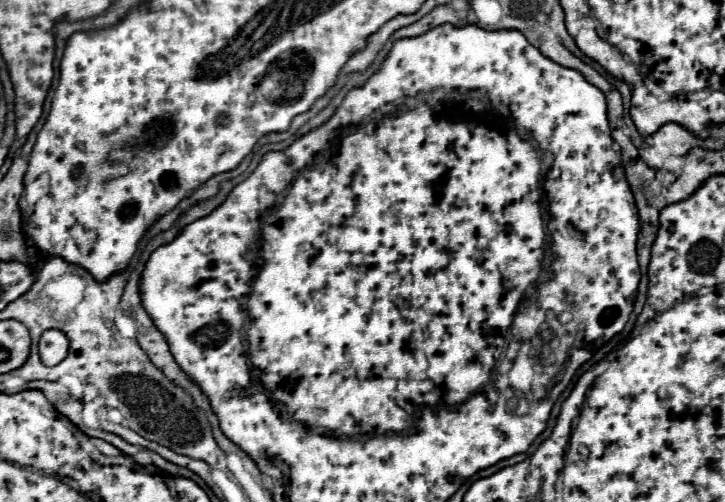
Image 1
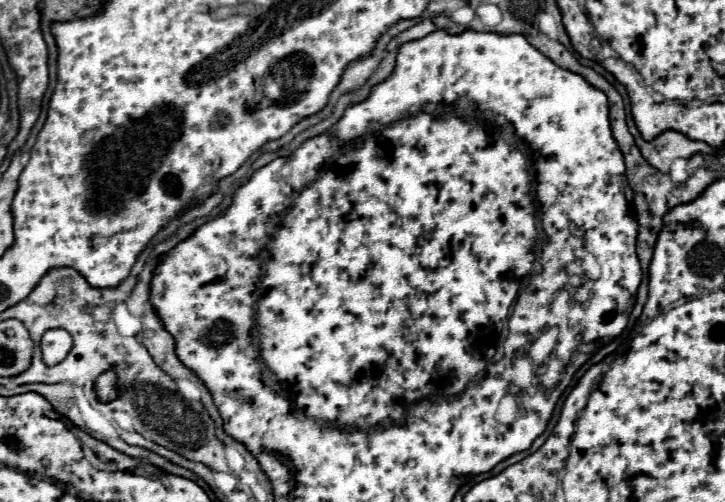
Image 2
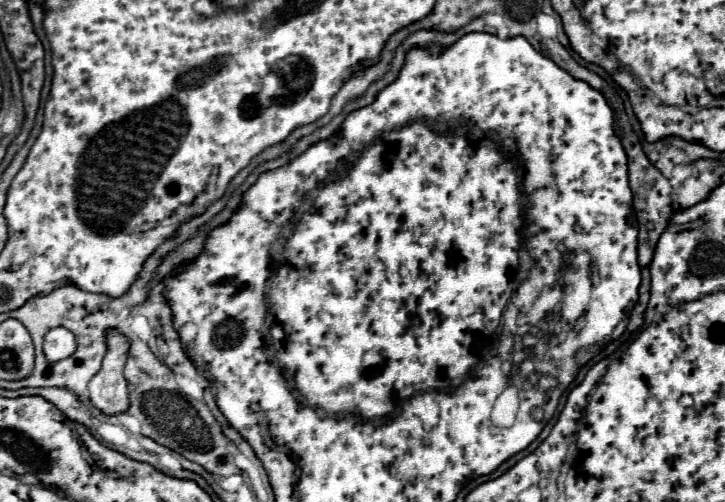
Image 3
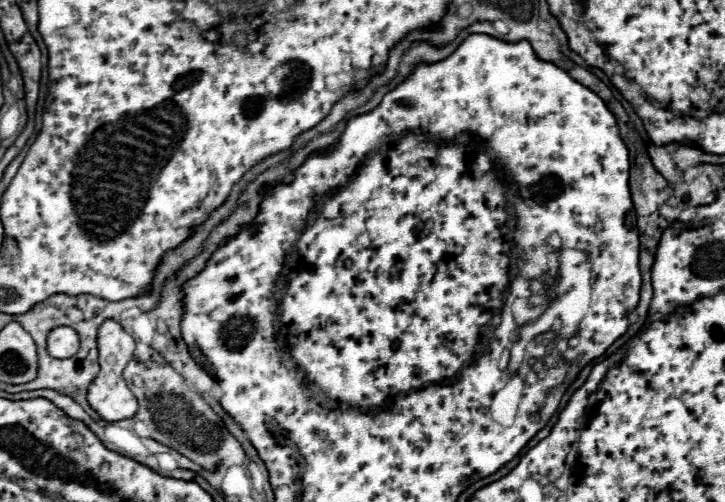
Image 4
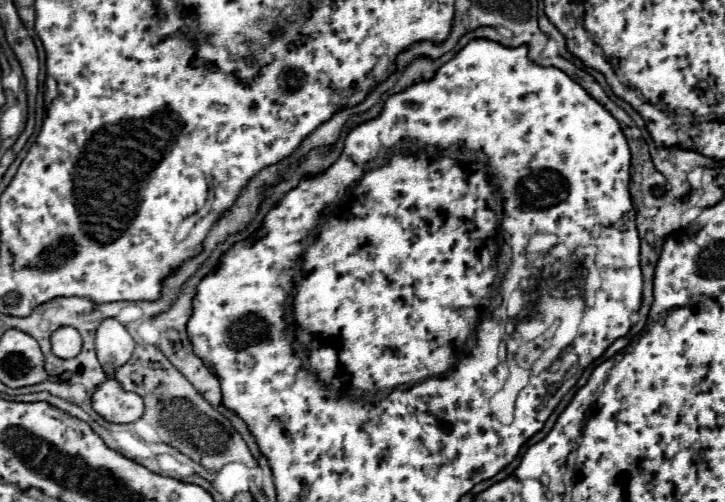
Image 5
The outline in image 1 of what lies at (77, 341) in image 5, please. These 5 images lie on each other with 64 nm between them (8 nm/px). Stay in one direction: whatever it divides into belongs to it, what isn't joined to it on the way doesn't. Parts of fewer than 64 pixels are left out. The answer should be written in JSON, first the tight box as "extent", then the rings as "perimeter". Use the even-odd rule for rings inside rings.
{"extent":[40,330,68,366],"perimeter":[[[46,330],[40,338],[40,360],[46,366],[60,364],[68,354],[68,336],[60,330]]]}

